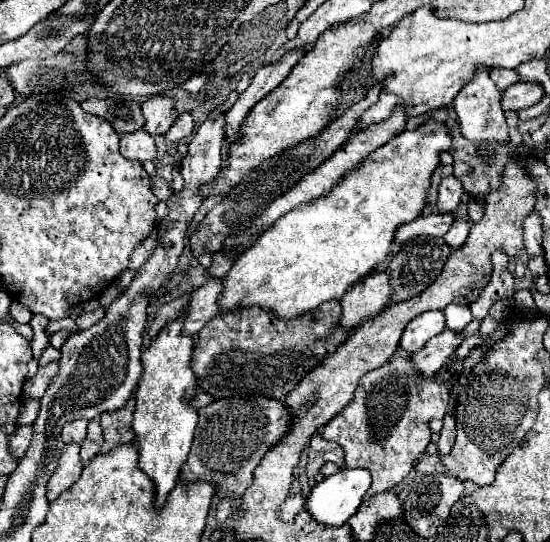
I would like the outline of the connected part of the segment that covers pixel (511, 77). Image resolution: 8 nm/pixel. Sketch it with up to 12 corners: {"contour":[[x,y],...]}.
{"contour":[[501,68],[489,72],[495,86],[503,92],[519,82],[517,72],[501,72]]}

